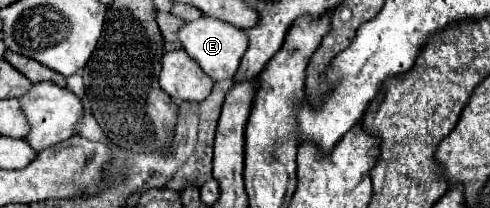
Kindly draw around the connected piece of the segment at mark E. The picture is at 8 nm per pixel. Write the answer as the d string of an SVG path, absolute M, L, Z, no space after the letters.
M202 16L194 22L184 22L184 26L180 26L180 30L178 30L178 40L180 40L182 48L188 52L188 56L194 58L200 64L200 68L204 70L204 74L208 74L214 82L228 80L236 74L238 62L244 56L246 46L248 46L244 30L240 30L228 22L210 18L210 16Z

